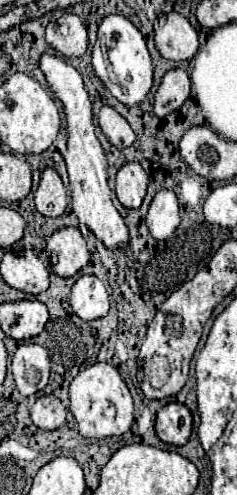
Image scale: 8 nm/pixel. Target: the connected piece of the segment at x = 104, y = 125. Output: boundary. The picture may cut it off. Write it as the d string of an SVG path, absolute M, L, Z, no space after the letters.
M104 105L100 109L98 125L100 125L102 133L106 135L106 139L118 149L130 147L134 143L134 139L136 139L136 135L132 131L132 127L128 125L128 121L108 105Z

